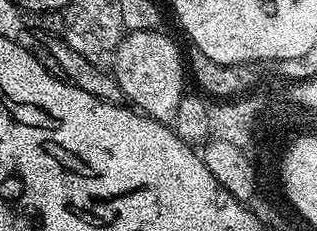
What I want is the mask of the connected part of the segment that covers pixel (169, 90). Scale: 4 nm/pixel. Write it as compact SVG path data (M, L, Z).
M159 28L125 32L110 62L110 70L114 76L124 77L124 93L139 112L155 121L172 123L186 94L186 57L166 34L160 32Z

